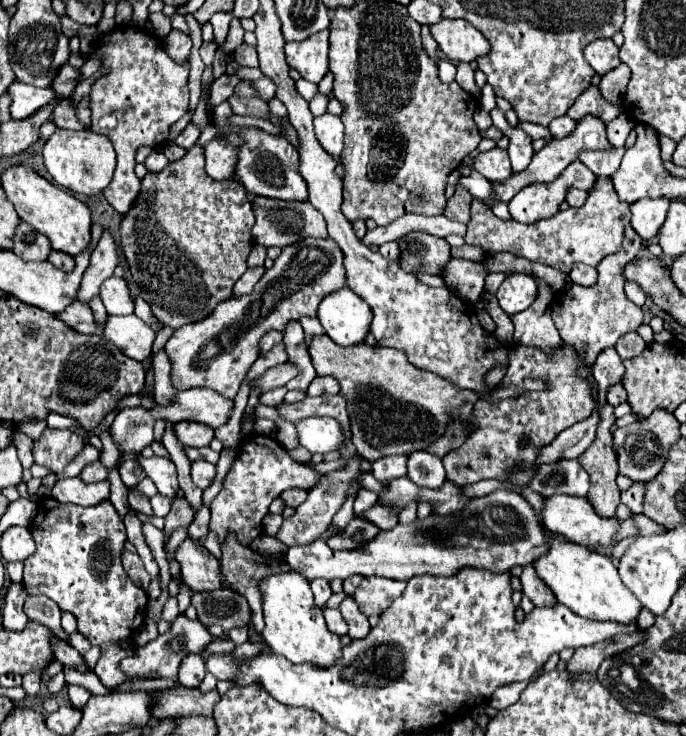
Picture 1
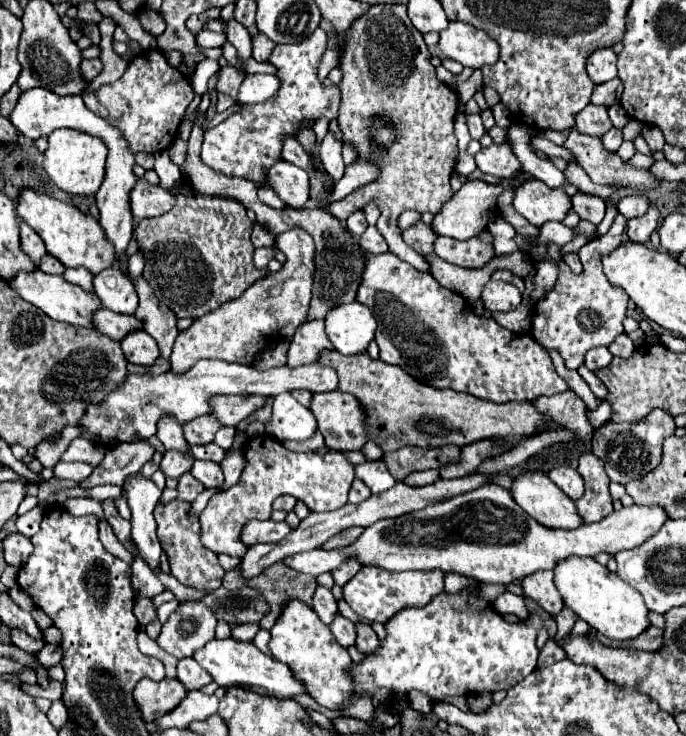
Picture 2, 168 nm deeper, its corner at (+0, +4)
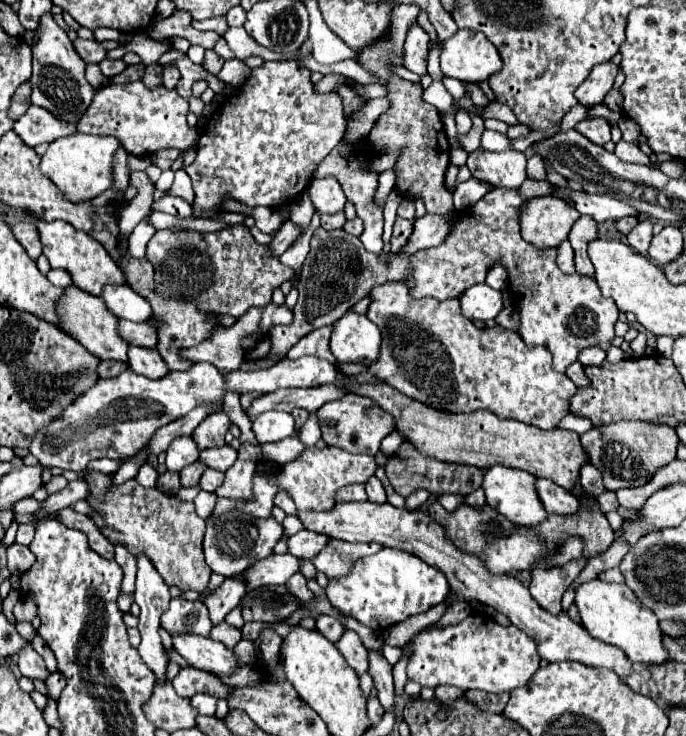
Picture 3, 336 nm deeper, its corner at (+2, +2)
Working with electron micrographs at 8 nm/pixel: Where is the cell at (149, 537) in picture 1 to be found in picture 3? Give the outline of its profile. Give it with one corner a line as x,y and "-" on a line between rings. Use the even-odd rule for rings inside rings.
148,462
142,464
142,468
140,468
138,476
136,476
136,480
138,480
142,486
146,486
146,488
156,486
156,478
158,478
158,472
156,472

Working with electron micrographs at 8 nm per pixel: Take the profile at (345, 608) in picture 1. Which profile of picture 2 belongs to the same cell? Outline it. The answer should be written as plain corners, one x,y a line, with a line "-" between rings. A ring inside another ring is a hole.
356,622
356,634
358,634
358,638
356,638
356,648
362,652
362,654
368,654
368,652
372,652
376,646
378,646
378,636
376,636
376,632
368,626
368,624
362,624
362,622

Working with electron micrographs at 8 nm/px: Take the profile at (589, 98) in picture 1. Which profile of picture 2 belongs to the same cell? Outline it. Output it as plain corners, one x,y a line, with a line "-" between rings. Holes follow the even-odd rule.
588,104
588,108
584,108
582,112
576,114
576,126
574,128
584,132
584,134
602,136
604,132
608,132
612,128
612,120
608,116
608,108
606,106

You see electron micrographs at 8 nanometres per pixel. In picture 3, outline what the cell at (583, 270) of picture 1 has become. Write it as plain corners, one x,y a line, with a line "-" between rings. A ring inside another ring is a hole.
564,240
558,246
558,256
556,256
556,264
564,274
574,274
574,250
570,246
568,240

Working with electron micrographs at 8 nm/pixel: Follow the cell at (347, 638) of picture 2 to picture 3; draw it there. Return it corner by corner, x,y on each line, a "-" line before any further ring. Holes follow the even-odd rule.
346,630
344,636
338,640
336,648
358,676
362,676
368,670
368,650
364,648
364,644
356,632

